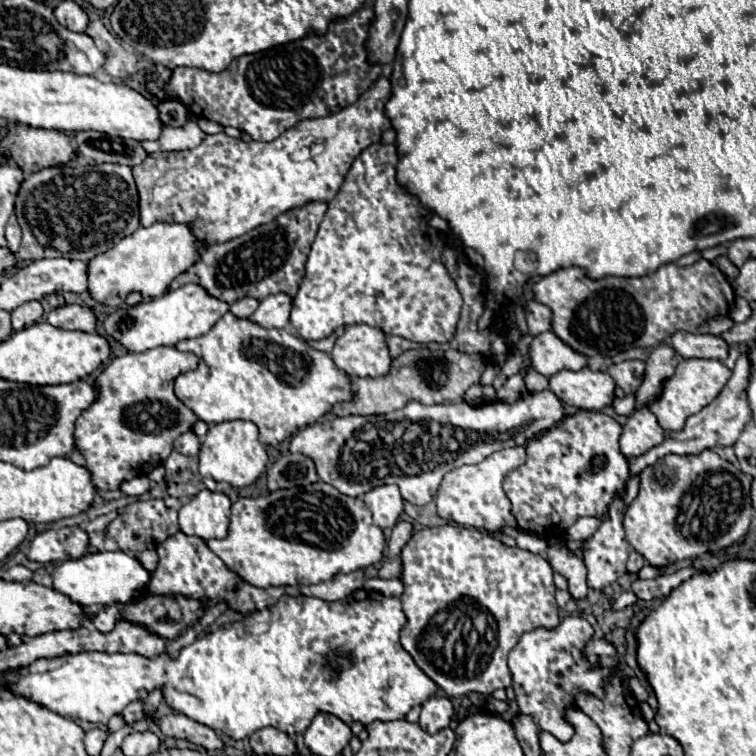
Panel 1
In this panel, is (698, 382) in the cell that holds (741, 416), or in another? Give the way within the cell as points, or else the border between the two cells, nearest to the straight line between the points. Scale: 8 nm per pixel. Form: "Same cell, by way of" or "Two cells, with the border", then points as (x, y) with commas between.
Two cells, with the border (672, 431), (682, 431), (686, 426), (686, 421), (692, 415), (699, 413), (706, 405), (709, 405), (718, 397), (724, 385), (732, 377), (732, 370)

